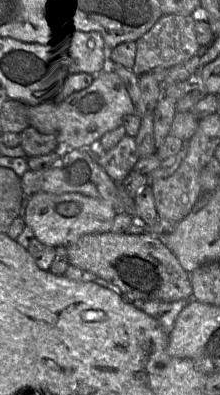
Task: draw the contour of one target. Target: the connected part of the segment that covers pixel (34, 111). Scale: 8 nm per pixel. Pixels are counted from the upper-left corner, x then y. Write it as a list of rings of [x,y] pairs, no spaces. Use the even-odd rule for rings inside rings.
[[[108,61],[106,68],[93,78],[88,87],[73,93],[57,106],[54,103],[45,106],[25,105],[29,126],[55,137],[64,150],[87,150],[97,155],[97,144],[101,137],[121,126],[123,118],[136,111],[123,80],[110,69],[110,65],[118,64]]]

